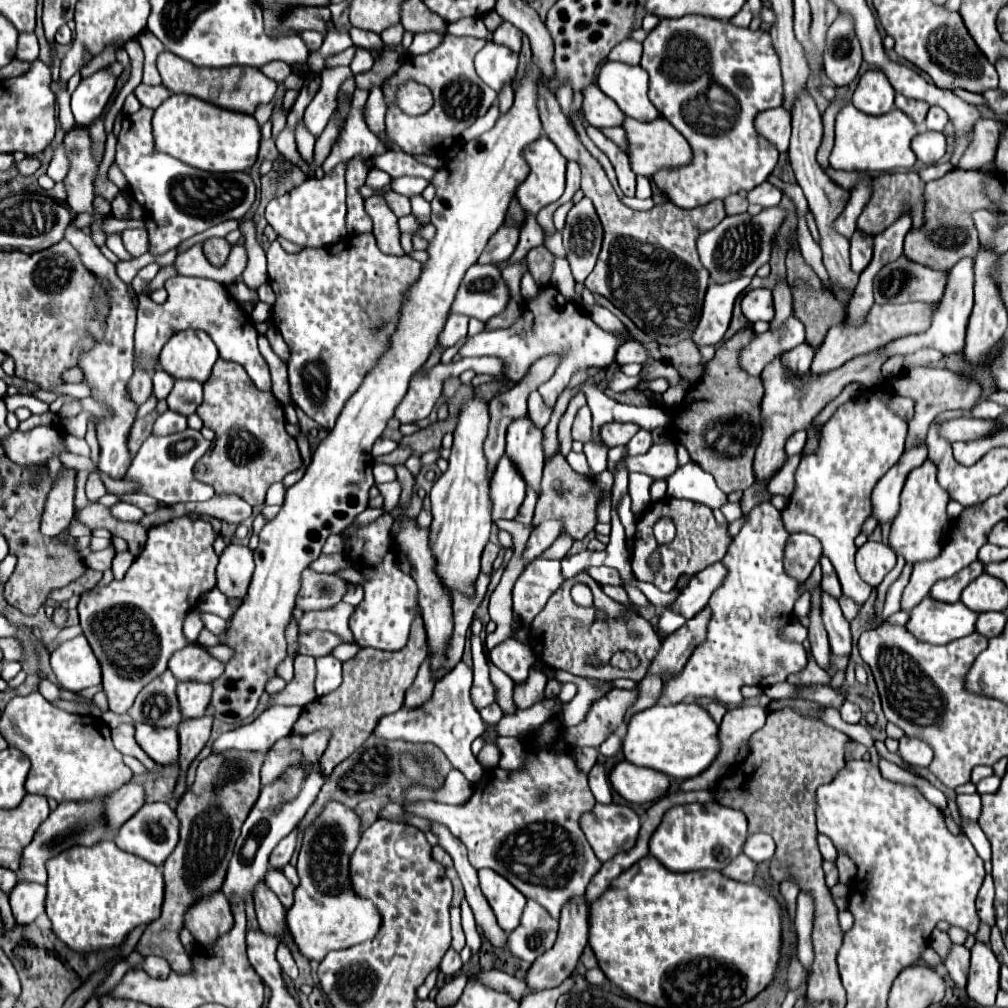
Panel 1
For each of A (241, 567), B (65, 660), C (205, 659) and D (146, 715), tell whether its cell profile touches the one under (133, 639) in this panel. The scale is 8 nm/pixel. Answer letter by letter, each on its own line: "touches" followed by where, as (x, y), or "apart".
A: touches (215, 571)
B: touches (94, 655)
C: touches (176, 651)
D: touches (143, 687)

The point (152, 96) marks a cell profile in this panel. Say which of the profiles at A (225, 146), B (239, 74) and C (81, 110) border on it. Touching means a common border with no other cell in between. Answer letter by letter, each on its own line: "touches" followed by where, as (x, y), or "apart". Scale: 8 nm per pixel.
A: touches (163, 101)
B: touches (166, 87)
C: apart

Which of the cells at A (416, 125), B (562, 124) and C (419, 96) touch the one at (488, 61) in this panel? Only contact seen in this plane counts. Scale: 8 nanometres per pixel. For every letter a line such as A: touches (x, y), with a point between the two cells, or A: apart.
A: touches (478, 74)
B: apart
C: apart

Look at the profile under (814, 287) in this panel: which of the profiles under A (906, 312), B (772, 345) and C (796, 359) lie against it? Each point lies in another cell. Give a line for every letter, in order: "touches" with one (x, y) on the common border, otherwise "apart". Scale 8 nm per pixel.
A: touches (828, 330)
B: touches (803, 324)
C: touches (810, 343)

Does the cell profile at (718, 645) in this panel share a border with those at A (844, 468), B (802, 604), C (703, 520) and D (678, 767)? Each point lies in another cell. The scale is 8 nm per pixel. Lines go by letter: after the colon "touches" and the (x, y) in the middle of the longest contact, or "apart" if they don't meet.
A: touches (782, 523)
B: touches (794, 605)
C: touches (726, 550)
D: touches (676, 703)

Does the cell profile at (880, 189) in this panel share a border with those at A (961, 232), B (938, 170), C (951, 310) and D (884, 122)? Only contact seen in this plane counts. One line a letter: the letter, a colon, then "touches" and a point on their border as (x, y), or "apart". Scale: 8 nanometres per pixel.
A: touches (923, 206)
B: touches (919, 176)
C: apart
D: touches (897, 170)

